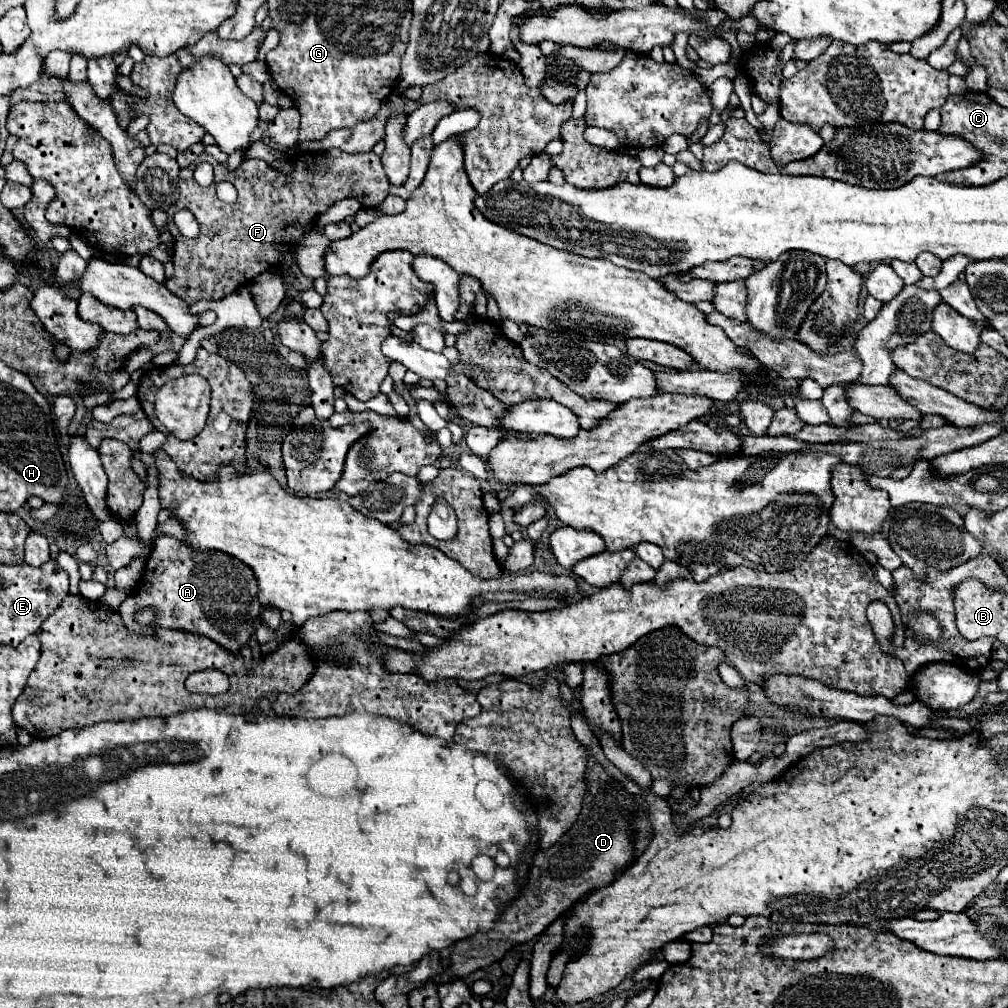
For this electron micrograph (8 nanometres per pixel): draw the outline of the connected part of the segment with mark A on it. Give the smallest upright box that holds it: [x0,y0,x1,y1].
[117,533,263,655]

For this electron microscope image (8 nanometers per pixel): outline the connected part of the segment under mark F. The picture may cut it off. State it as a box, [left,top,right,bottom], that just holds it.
[165,149,389,303]

